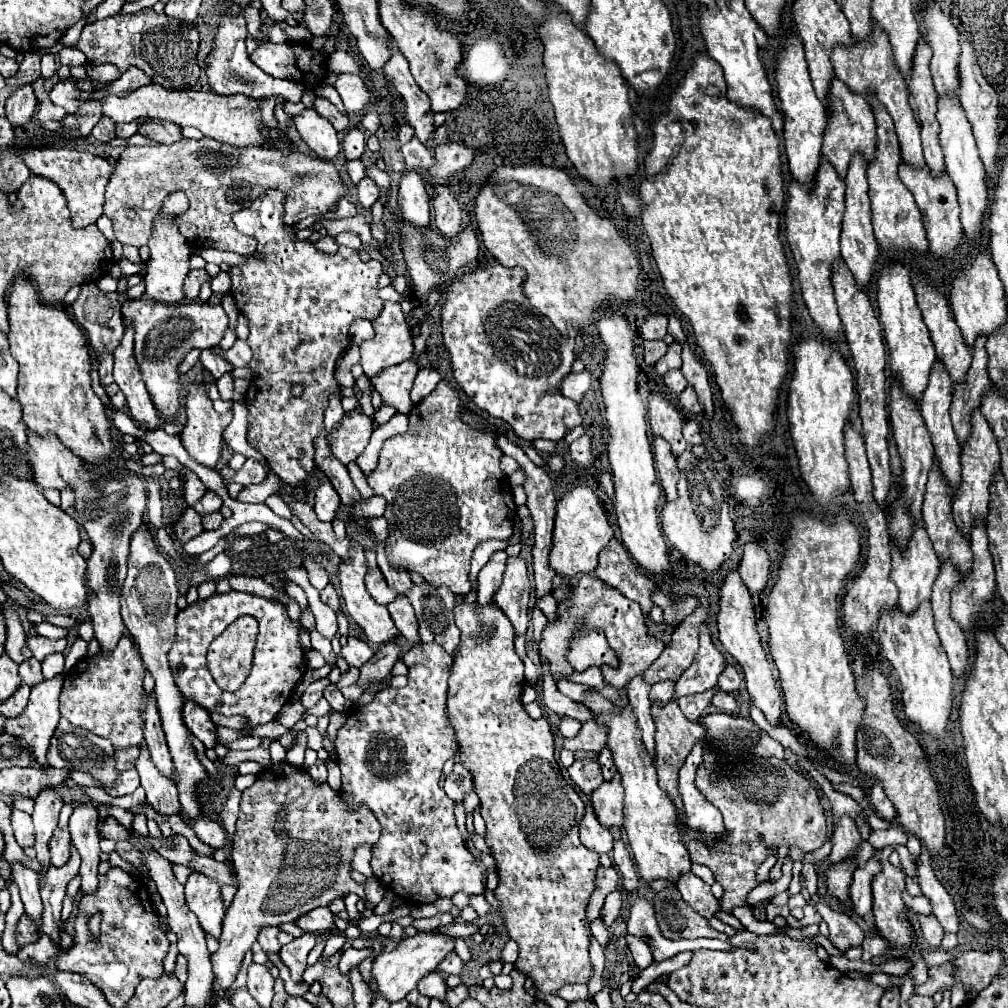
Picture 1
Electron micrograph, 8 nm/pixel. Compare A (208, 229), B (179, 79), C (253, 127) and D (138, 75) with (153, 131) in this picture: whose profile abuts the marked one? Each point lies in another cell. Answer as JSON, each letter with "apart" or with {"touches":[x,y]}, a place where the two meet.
{"A":{"touches":[168,144]},"B":"apart","C":{"touches":[159,119]},"D":"apart"}

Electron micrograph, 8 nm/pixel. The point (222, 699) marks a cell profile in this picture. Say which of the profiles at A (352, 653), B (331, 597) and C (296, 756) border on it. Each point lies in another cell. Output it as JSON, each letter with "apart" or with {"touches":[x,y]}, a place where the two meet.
{"A":"apart","B":"apart","C":"apart"}

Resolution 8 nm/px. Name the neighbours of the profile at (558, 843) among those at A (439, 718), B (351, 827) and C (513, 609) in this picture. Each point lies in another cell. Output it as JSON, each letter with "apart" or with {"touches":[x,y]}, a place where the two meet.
{"A":{"touches":[446,709]},"B":"apart","C":{"touches":[506,617]}}

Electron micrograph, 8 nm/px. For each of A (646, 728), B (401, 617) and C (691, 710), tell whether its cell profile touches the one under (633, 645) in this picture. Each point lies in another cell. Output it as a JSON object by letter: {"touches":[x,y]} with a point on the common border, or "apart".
{"A":{"touches":[633,678]},"B":"apart","C":"apart"}

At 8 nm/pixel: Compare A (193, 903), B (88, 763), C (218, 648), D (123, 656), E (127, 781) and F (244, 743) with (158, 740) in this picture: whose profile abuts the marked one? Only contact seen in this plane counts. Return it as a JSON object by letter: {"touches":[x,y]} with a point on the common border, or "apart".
{"A":"apart","B":"apart","C":"apart","D":{"touches":[143,719]},"E":"apart","F":"apart"}

